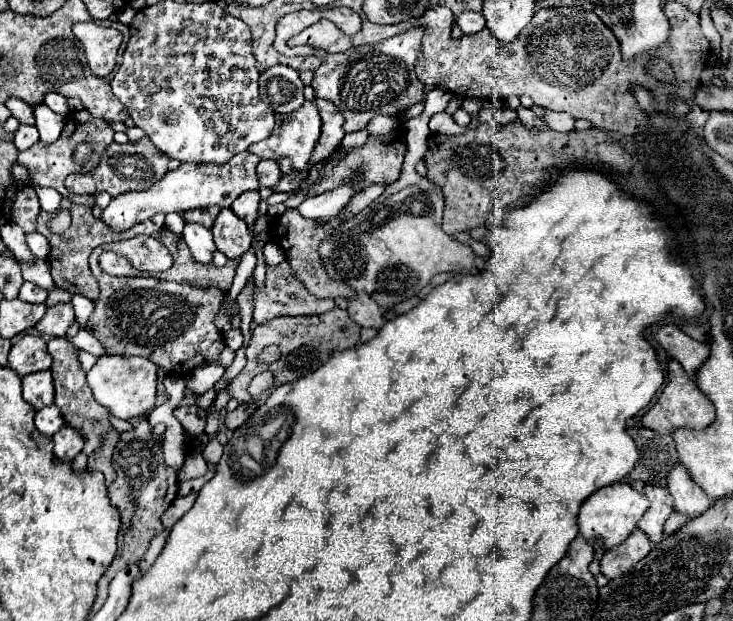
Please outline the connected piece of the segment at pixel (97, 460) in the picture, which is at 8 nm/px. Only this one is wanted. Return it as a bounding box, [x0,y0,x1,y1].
[87,438,117,486]

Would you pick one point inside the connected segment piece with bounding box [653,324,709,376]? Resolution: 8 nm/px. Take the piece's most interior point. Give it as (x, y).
(689, 353)

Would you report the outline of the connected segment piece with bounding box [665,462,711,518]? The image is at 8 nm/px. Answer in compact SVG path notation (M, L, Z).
M677 462L671 468L665 482L667 482L671 496L675 498L675 510L677 512L695 518L711 506L709 496L703 490L699 490L699 486L693 482L693 478L689 478L687 468L681 462Z

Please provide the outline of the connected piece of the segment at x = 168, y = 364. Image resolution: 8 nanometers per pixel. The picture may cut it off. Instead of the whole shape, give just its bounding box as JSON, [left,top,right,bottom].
[87,270,227,376]

